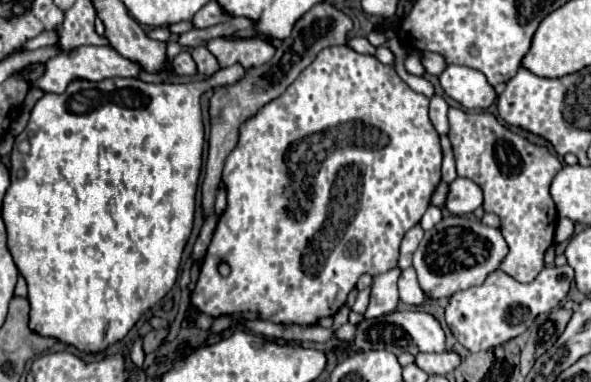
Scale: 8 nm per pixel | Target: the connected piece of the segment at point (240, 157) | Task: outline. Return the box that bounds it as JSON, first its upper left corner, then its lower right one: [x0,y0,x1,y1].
[191,37,441,325]

